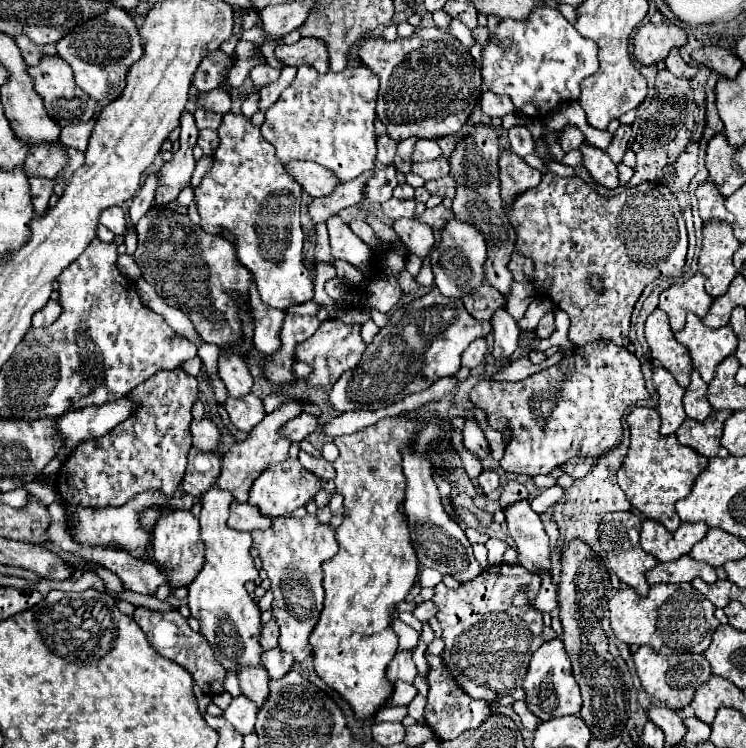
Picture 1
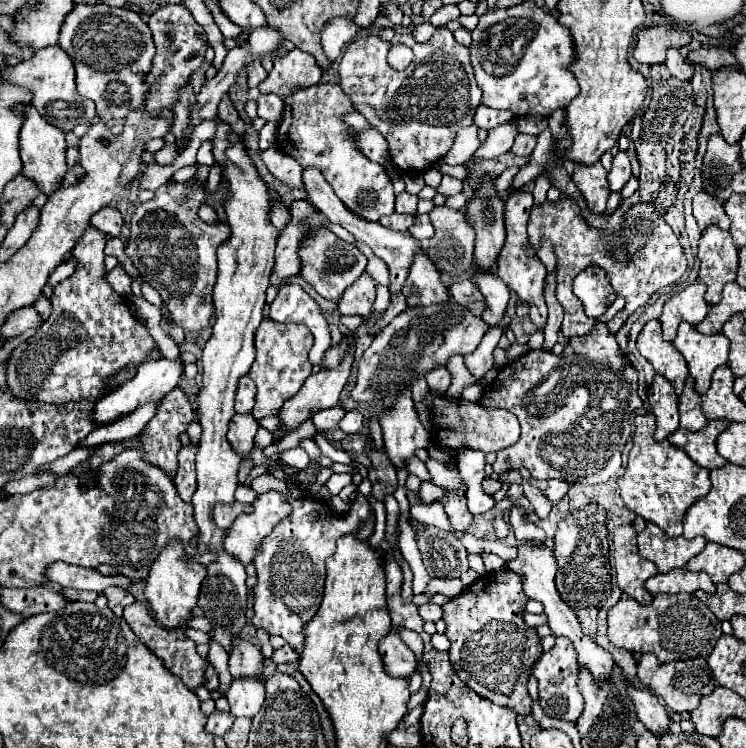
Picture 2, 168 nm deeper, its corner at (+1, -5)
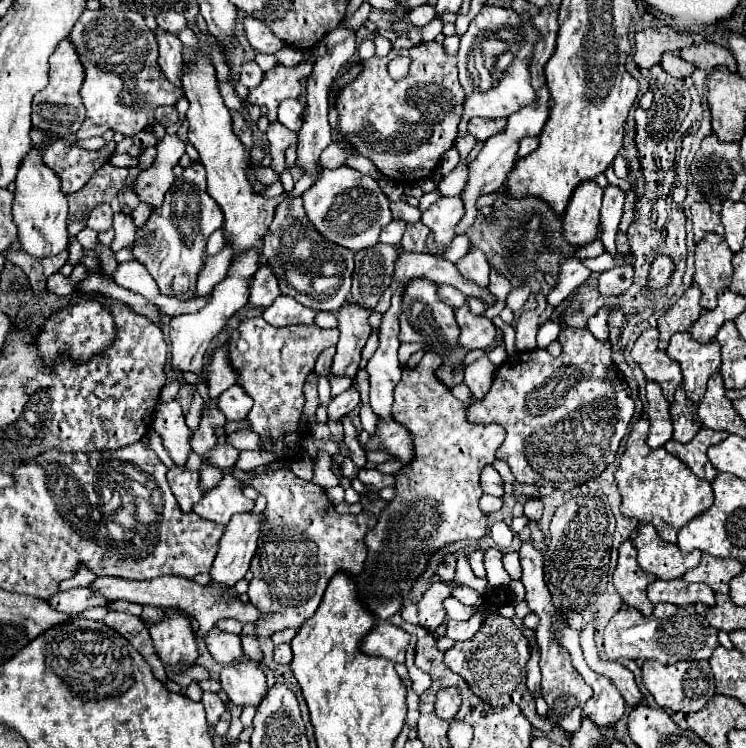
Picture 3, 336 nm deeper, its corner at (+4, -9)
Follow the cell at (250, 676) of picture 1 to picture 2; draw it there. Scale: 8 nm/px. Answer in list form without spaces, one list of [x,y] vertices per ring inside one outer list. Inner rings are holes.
[[[232,637],[232,649],[230,649],[230,673],[232,677],[260,677],[262,671],[262,653],[260,647],[256,647],[254,643],[240,639],[240,637]]]

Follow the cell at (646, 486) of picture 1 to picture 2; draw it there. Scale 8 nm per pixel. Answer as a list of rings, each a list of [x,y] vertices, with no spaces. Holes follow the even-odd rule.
[[[638,415],[634,419],[634,447],[628,455],[628,467],[618,479],[626,509],[634,511],[646,521],[656,523],[668,537],[682,535],[682,517],[690,505],[706,497],[710,491],[708,471],[696,465],[682,449],[676,449],[668,441],[654,441],[654,415]]]

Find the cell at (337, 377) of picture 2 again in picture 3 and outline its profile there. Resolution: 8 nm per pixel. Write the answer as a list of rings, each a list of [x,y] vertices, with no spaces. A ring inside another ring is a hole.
[[[345,303],[343,307],[337,309],[337,319],[339,319],[339,343],[337,343],[337,353],[333,359],[333,365],[329,373],[333,377],[355,377],[361,361],[361,349],[371,333],[369,327],[369,309],[349,305]]]

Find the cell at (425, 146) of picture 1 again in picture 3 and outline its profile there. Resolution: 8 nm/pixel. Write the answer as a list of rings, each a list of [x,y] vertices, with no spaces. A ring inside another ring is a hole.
[[[449,197],[445,201],[433,203],[421,217],[421,221],[433,231],[433,239],[437,245],[437,255],[443,255],[443,251],[451,245],[455,233],[455,227],[459,225],[461,217],[465,213],[461,197]]]

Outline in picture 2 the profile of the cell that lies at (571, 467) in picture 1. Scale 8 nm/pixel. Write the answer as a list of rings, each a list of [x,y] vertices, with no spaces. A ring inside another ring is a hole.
[[[552,479],[552,481],[548,481],[548,487],[546,487],[542,493],[544,493],[544,497],[546,497],[552,505],[556,505],[566,491],[568,491],[568,483],[566,483],[566,481]]]

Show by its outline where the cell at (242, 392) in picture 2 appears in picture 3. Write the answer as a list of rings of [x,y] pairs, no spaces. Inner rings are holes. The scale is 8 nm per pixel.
[[[233,385],[227,391],[223,391],[219,395],[219,403],[217,403],[217,407],[225,413],[225,417],[229,421],[245,419],[251,405],[253,405],[253,399],[249,395],[245,395],[245,391],[239,389],[239,385]]]

